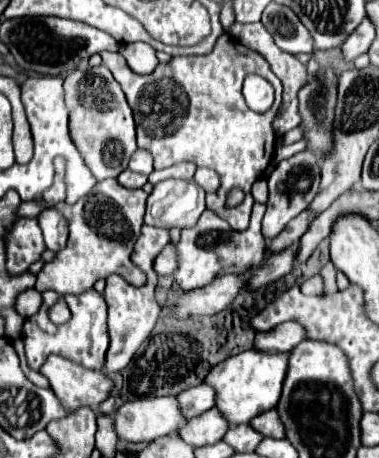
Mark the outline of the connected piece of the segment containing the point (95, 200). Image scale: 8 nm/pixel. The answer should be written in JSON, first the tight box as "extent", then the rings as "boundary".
{"extent":[35,179,147,293],"boundary":[[[117,179],[99,181],[89,195],[81,197],[75,205],[65,201],[57,203],[55,209],[63,213],[69,221],[69,241],[63,251],[59,251],[49,263],[36,275],[35,289],[57,291],[57,293],[81,293],[93,287],[97,279],[107,279],[117,273],[123,279],[129,279],[133,285],[145,283],[145,273],[131,263],[131,251],[139,237],[143,225],[147,193],[143,189],[127,189],[119,185]]]}

